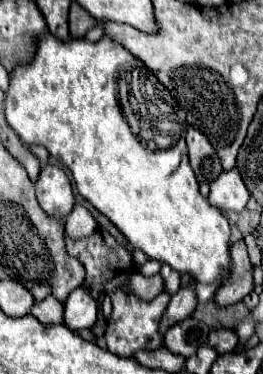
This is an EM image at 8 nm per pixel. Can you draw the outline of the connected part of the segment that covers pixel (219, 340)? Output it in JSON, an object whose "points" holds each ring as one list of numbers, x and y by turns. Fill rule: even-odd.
{"points":[[215,330,209,334,207,344,217,352,217,354,229,354,237,346,237,334,233,330]]}

